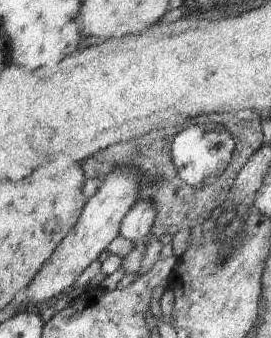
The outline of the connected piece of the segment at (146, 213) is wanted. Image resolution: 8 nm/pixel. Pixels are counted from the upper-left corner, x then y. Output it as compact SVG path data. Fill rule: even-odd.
M138 198L128 210L120 226L120 236L137 242L151 233L156 219L156 209L150 199Z

